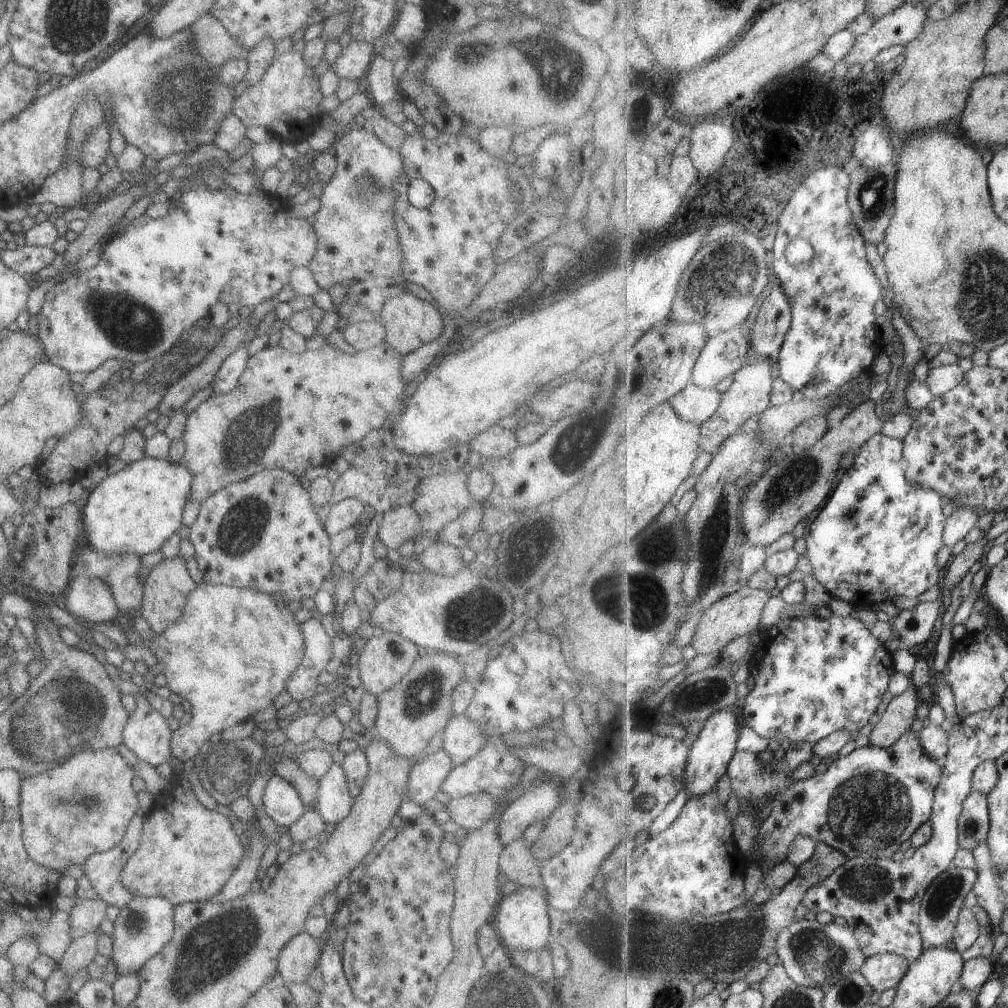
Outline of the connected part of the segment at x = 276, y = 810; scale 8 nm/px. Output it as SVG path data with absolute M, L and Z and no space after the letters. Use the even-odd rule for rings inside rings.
M275 774L268 778L263 787L261 802L265 814L277 826L288 827L306 811L295 789Z

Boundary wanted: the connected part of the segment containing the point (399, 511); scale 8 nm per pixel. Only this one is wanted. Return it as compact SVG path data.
M397 505L383 511L378 524L377 538L386 548L397 549L403 542L417 534L419 517L410 505Z

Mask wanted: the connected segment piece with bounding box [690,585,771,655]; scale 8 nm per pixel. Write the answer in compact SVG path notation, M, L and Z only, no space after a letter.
M745 585L732 595L718 600L701 616L691 646L697 653L717 655L736 638L757 632L764 625L762 616L770 598L767 591L749 589Z

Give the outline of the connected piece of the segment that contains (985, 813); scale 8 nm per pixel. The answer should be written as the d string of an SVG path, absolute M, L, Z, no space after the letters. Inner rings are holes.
M973 791L970 797L963 803L962 817L959 821L959 842L960 848L973 850L977 848L980 842L988 840L990 831L990 806L988 803L988 796L980 792Z

